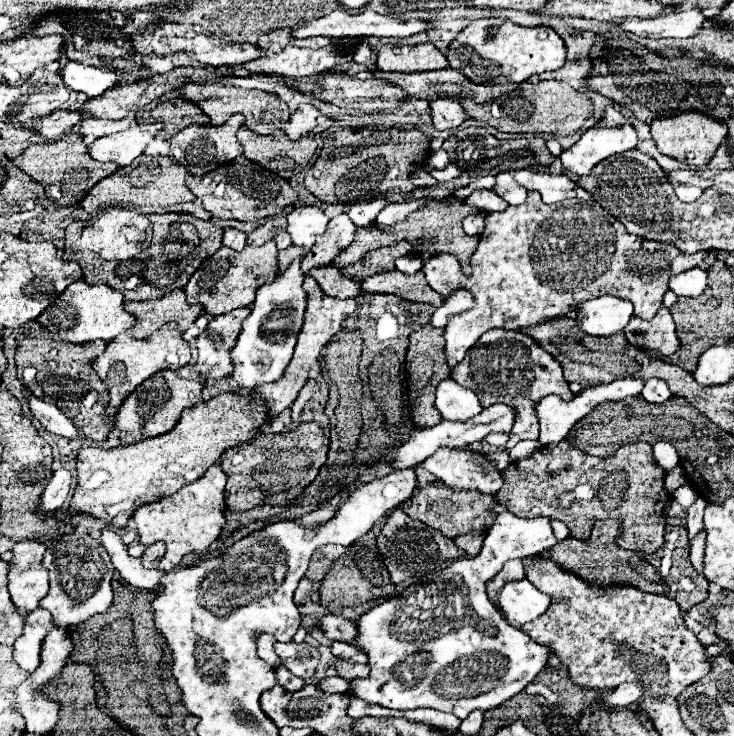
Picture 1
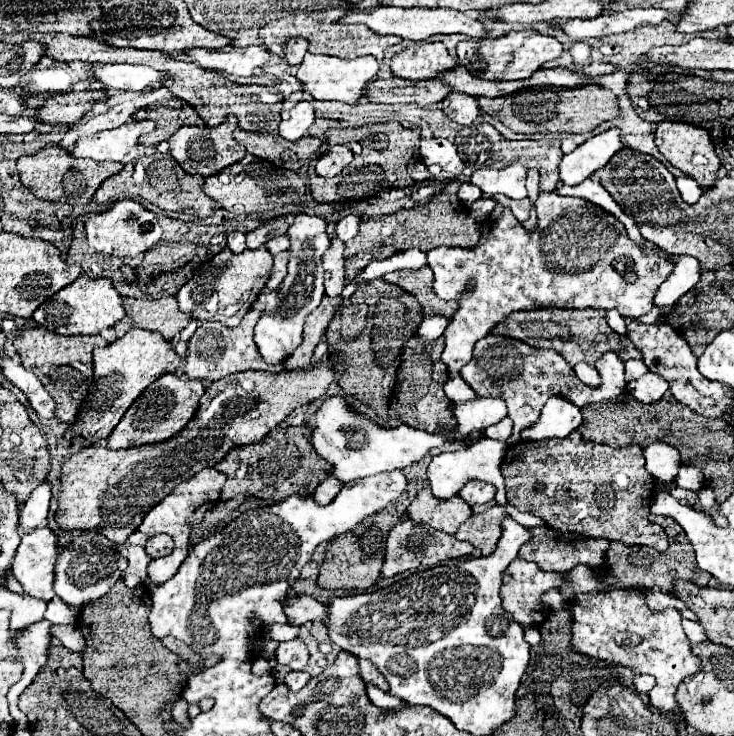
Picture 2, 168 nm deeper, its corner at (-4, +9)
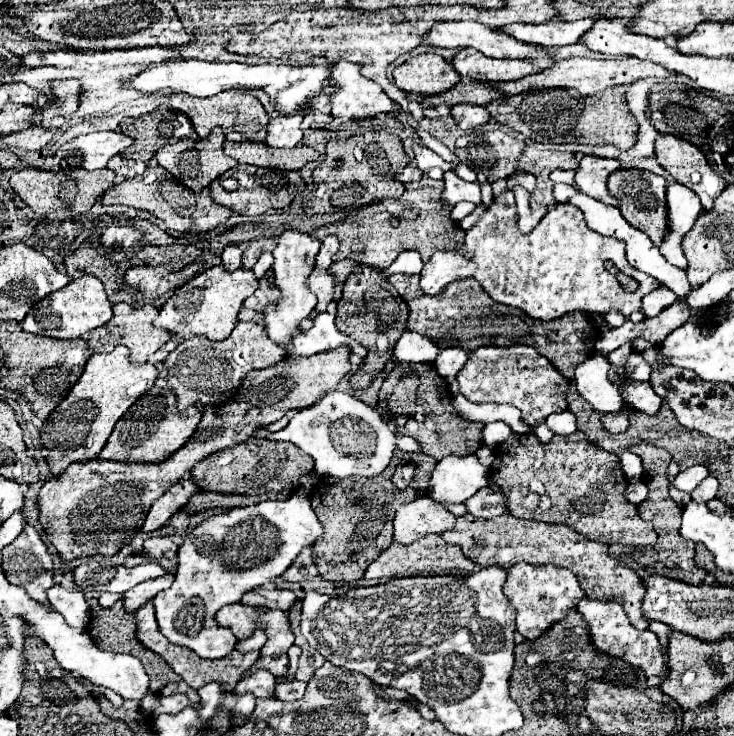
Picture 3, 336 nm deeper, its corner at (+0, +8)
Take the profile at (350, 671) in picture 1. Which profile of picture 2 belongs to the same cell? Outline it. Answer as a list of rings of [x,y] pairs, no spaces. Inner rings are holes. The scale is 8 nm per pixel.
[[[359,659],[359,673],[361,673],[361,677],[363,677],[367,683],[373,683],[373,685],[377,685],[377,687],[383,689],[383,691],[389,689],[387,683],[385,683],[385,677],[377,671],[377,667],[375,667],[369,659]]]

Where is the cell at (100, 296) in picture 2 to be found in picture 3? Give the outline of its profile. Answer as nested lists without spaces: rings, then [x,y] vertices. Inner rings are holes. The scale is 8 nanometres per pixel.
[[[81,276],[79,280],[69,282],[65,288],[45,296],[37,306],[33,306],[33,312],[25,316],[21,322],[21,328],[31,334],[49,336],[49,338],[81,338],[93,328],[99,328],[107,324],[113,318],[111,302],[107,300],[107,294],[103,290],[103,284],[95,276]]]

